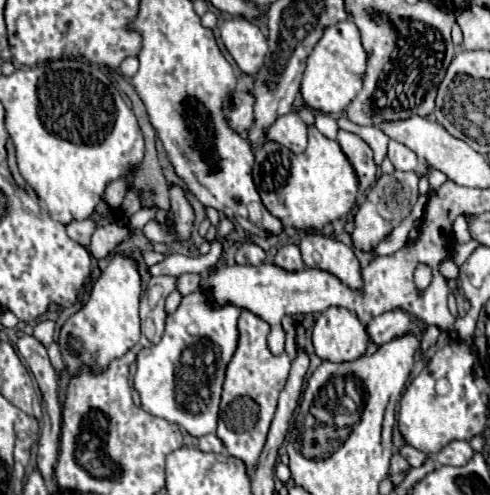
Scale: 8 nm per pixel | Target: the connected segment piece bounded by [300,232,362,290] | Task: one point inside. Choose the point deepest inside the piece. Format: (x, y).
(318, 251)

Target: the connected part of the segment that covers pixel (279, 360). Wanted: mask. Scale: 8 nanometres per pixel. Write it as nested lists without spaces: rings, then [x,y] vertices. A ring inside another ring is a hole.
[[[242,310],[238,320],[240,340],[238,348],[234,352],[234,358],[230,360],[226,368],[226,380],[224,380],[224,392],[222,392],[222,404],[220,404],[220,418],[218,418],[218,432],[216,436],[222,440],[226,452],[246,464],[248,476],[252,476],[254,464],[258,462],[258,456],[264,448],[266,434],[276,410],[278,394],[286,384],[288,370],[292,356],[296,354],[296,324],[290,316],[284,316],[282,328],[286,332],[286,344],[288,350],[284,350],[280,356],[274,356],[268,348],[268,322],[260,320],[248,310]]]

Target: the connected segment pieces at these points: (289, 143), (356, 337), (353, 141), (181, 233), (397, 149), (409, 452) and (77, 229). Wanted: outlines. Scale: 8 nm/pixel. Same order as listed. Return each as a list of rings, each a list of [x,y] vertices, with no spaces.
[[[290,112],[280,116],[272,128],[268,128],[268,140],[276,140],[278,144],[290,148],[292,152],[304,152],[306,142],[308,142],[308,126],[306,122],[298,116],[298,112]]]
[[[328,308],[316,318],[312,330],[314,350],[328,362],[352,362],[360,358],[370,344],[364,324],[346,308]]]
[[[344,130],[338,132],[336,142],[340,144],[342,152],[346,154],[346,158],[350,160],[350,164],[356,172],[360,192],[368,190],[372,186],[372,182],[376,180],[376,166],[374,166],[374,160],[372,160],[370,146],[362,138],[358,138],[356,134],[350,134],[350,132],[344,132]]]
[[[170,184],[168,190],[170,190],[170,208],[172,208],[172,214],[176,218],[176,240],[186,242],[192,236],[194,210],[186,198],[186,192],[180,186]]]
[[[390,140],[388,144],[388,158],[396,170],[418,170],[416,154],[396,140]]]
[[[408,444],[400,448],[400,454],[408,460],[410,466],[422,466],[422,462],[426,460],[426,454],[424,452],[420,452],[420,450],[416,450],[414,446],[408,446]]]
[[[86,218],[86,220],[72,220],[66,224],[66,232],[72,240],[76,240],[78,244],[82,244],[84,248],[88,248],[90,244],[90,236],[94,232],[96,224],[92,222],[92,218]]]

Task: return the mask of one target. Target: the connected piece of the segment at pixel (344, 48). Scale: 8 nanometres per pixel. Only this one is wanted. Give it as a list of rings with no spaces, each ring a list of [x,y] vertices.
[[[342,20],[334,26],[328,26],[306,60],[300,84],[304,104],[310,110],[322,114],[340,114],[362,88],[366,58],[368,56],[364,56],[364,48],[360,44],[360,30],[356,28],[356,24],[352,24],[352,20]]]

